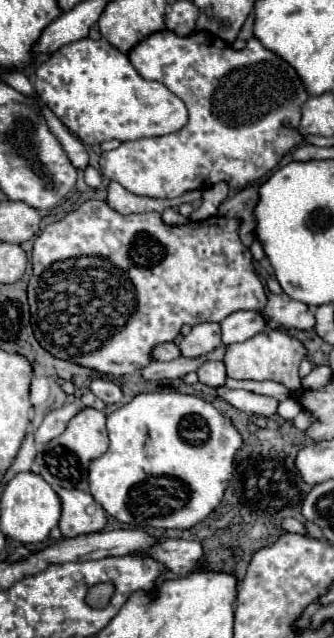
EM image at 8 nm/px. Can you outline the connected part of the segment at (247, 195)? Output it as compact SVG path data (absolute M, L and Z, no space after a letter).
M259 184L235 192L231 198L227 198L219 206L219 216L225 218L241 218L243 220L239 234L241 234L241 240L243 240L243 244L247 248L257 238L255 236L255 224L257 224L255 206L257 206L257 200L259 200Z

